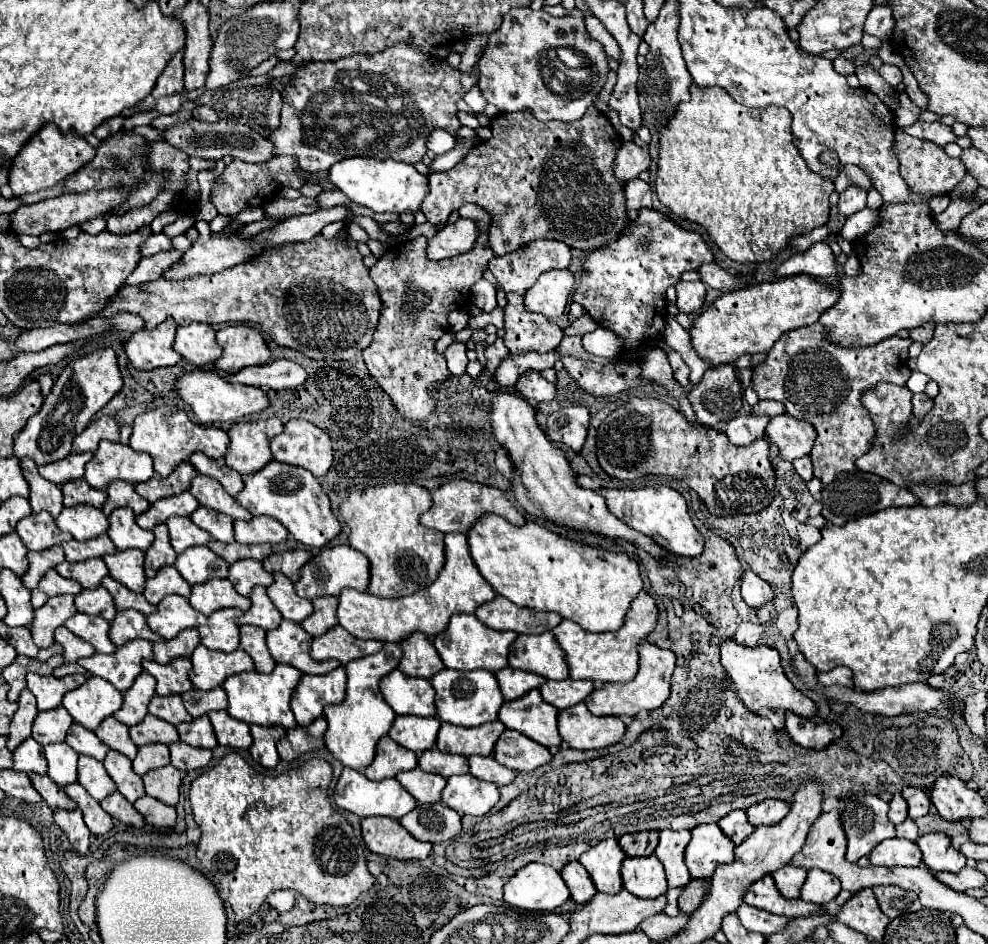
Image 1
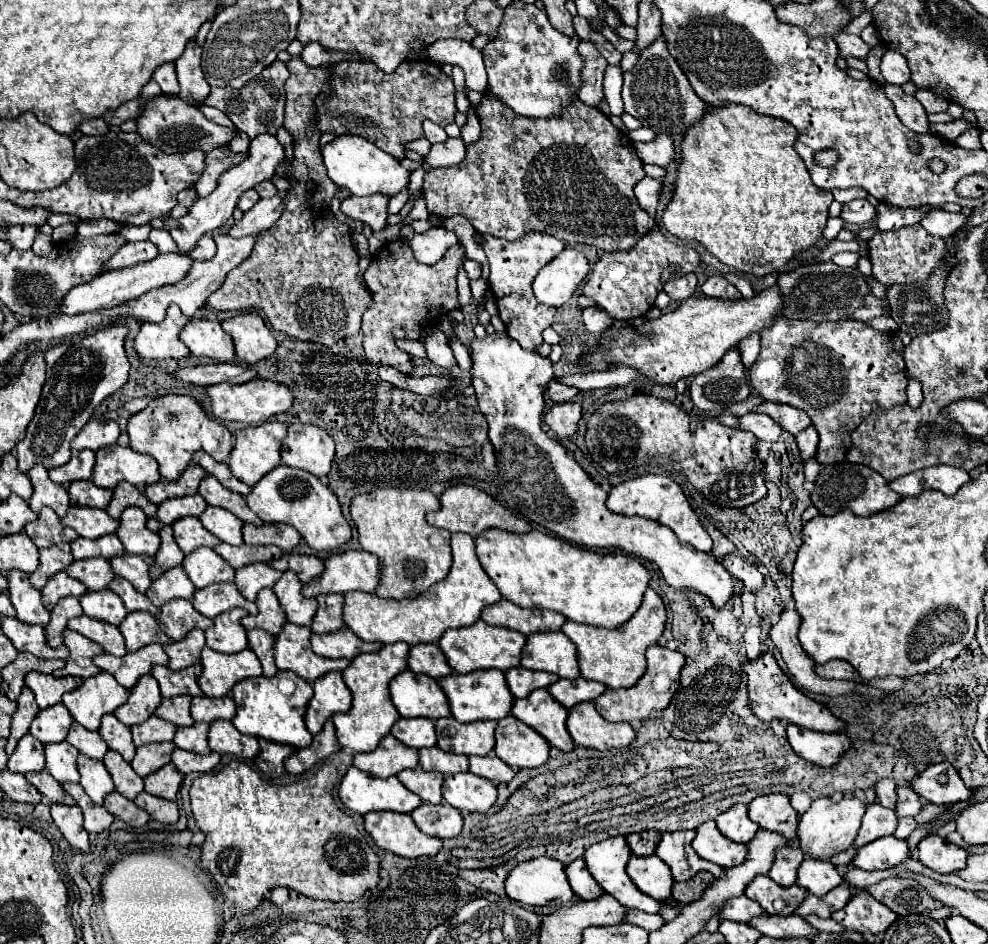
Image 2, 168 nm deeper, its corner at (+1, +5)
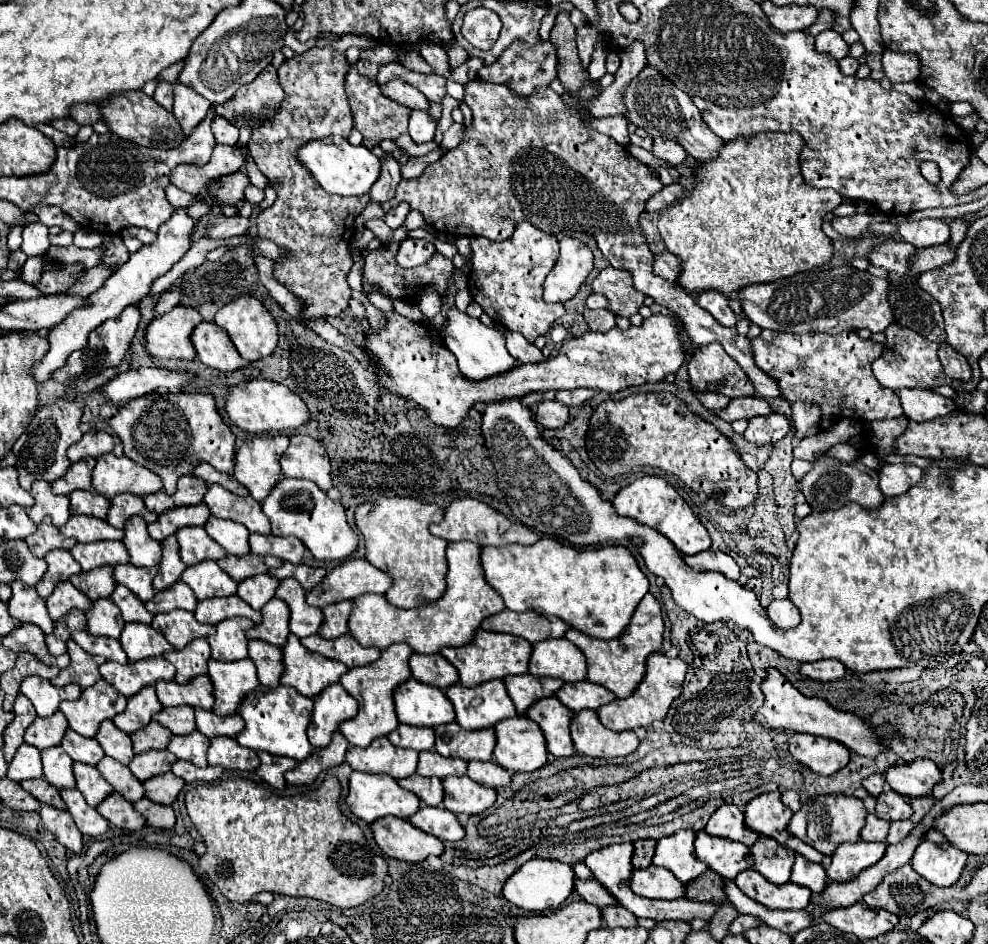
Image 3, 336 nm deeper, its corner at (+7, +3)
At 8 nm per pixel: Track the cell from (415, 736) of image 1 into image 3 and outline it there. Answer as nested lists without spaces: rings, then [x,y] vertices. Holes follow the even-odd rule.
[[[398,725],[390,735],[390,743],[404,749],[414,751],[426,751],[434,749],[434,731],[428,727],[410,727],[410,725]]]

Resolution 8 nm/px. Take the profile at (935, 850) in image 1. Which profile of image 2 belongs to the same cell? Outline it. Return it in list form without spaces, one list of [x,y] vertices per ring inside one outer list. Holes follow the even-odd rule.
[[[940,835],[926,837],[918,845],[918,861],[938,873],[958,873],[966,867],[966,849],[946,841]]]

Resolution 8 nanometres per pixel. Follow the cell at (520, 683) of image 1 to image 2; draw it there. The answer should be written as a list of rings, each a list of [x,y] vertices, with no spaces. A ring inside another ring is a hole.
[[[524,667],[520,669],[508,669],[506,675],[506,681],[508,681],[508,687],[512,691],[512,695],[516,699],[520,697],[528,697],[532,693],[532,689],[542,689],[542,687],[550,687],[552,683],[558,681],[556,675],[552,673],[544,673],[544,671],[528,671]]]

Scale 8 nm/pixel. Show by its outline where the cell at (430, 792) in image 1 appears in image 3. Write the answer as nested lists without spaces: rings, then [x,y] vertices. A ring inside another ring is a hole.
[[[418,773],[410,775],[410,777],[404,777],[404,779],[398,779],[398,783],[412,791],[422,803],[426,805],[432,805],[432,807],[438,807],[442,803],[442,797],[444,797],[444,791],[442,791],[442,781],[436,779],[436,777],[422,777]]]

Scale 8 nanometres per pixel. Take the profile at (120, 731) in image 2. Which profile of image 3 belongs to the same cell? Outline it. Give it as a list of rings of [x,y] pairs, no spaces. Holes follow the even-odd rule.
[[[106,719],[102,723],[102,727],[98,729],[98,735],[96,735],[96,741],[102,745],[104,753],[110,755],[112,759],[120,761],[122,765],[128,765],[134,757],[134,751],[132,751],[132,741],[130,741],[130,735],[120,731],[112,719]]]

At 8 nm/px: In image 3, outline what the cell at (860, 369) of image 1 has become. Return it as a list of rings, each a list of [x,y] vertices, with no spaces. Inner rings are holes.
[[[762,329],[758,337],[752,339],[754,363],[776,379],[782,397],[788,403],[810,401],[822,411],[822,431],[828,431],[838,419],[874,421],[892,419],[902,415],[900,399],[894,391],[882,387],[872,373],[872,361],[882,355],[884,345],[872,339],[860,339],[854,331],[844,331],[840,335],[828,333],[778,333]]]

